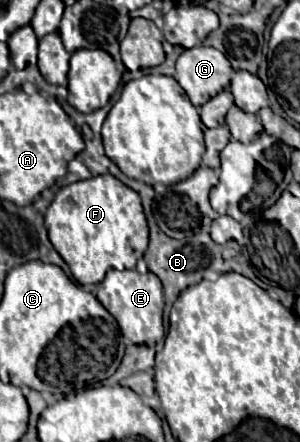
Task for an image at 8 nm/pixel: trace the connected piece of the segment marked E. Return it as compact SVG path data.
M107 270L107 276L103 282L97 284L97 298L99 302L113 314L113 318L119 322L119 328L125 338L129 338L133 344L147 344L155 346L163 338L163 286L161 280L147 272L139 274L137 270Z

